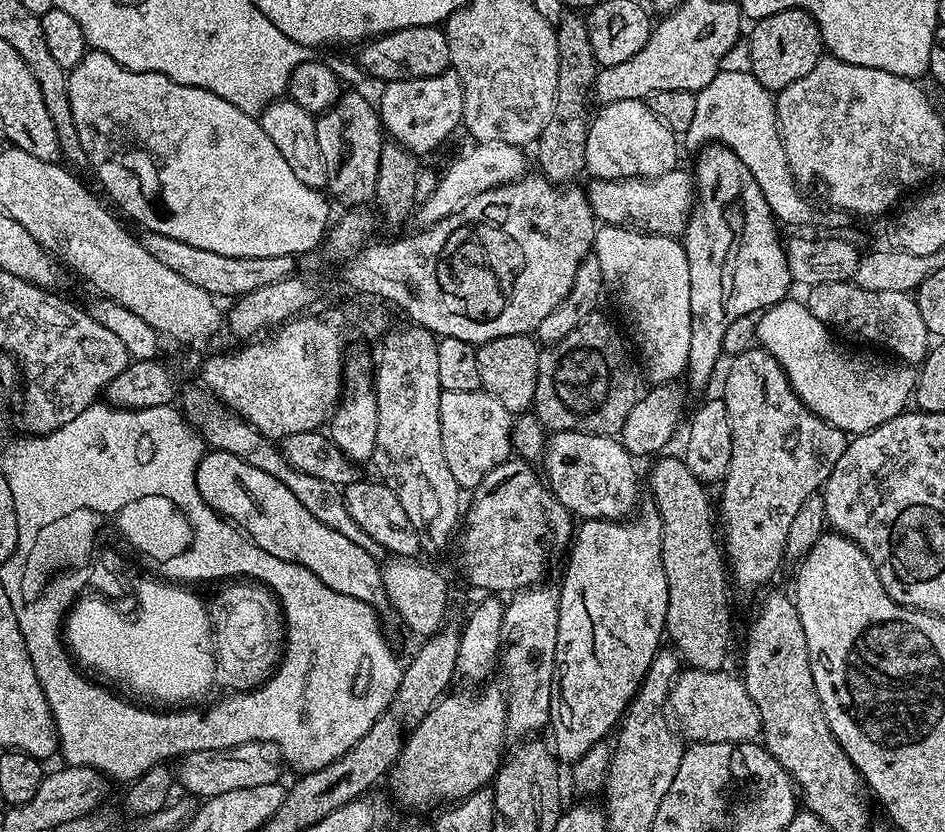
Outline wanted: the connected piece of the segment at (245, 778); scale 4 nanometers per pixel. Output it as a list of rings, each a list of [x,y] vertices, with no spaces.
[[[255,740],[222,750],[194,750],[179,757],[177,764],[180,765],[175,765],[174,776],[179,787],[181,784],[192,796],[207,798],[227,794],[229,790],[246,790],[250,786],[277,783],[286,769],[286,757],[280,748],[270,742]]]

